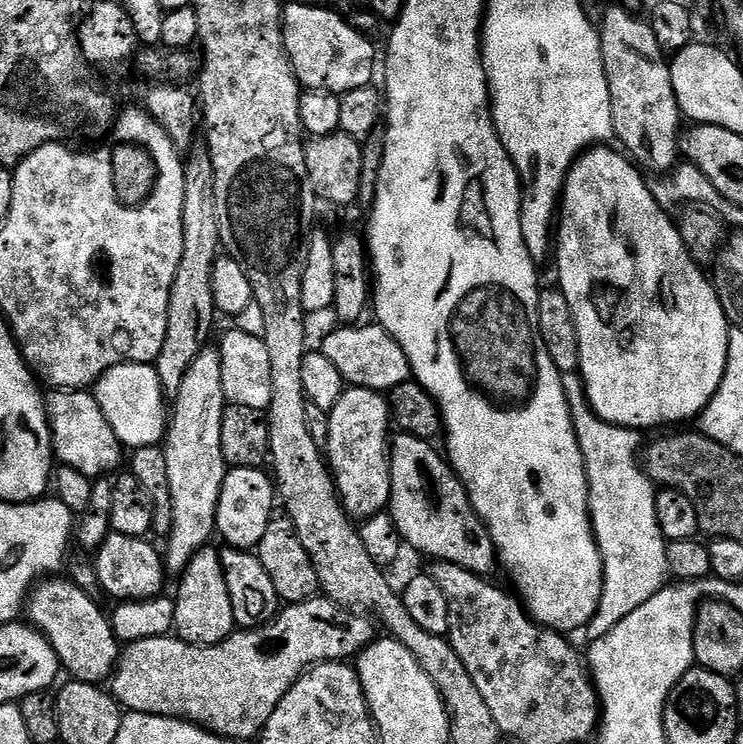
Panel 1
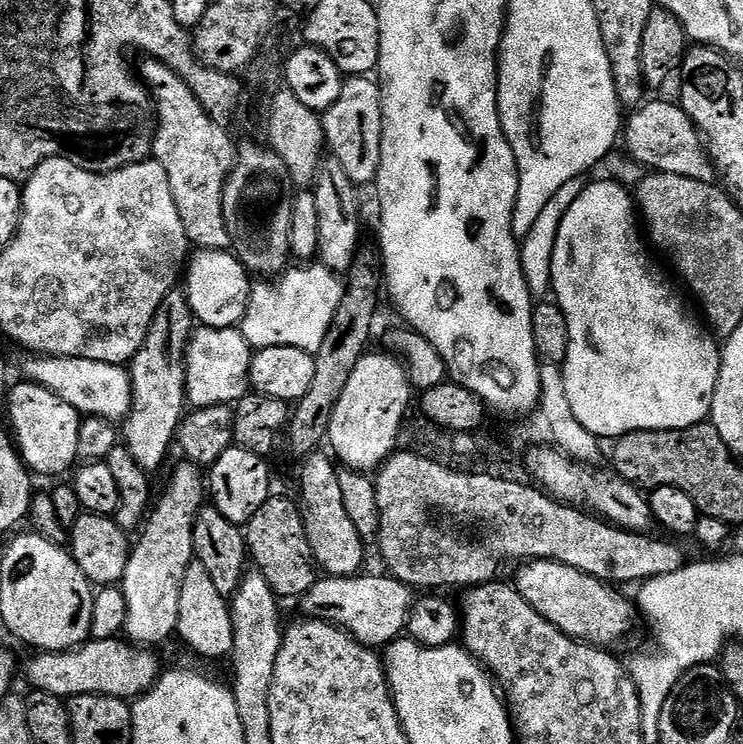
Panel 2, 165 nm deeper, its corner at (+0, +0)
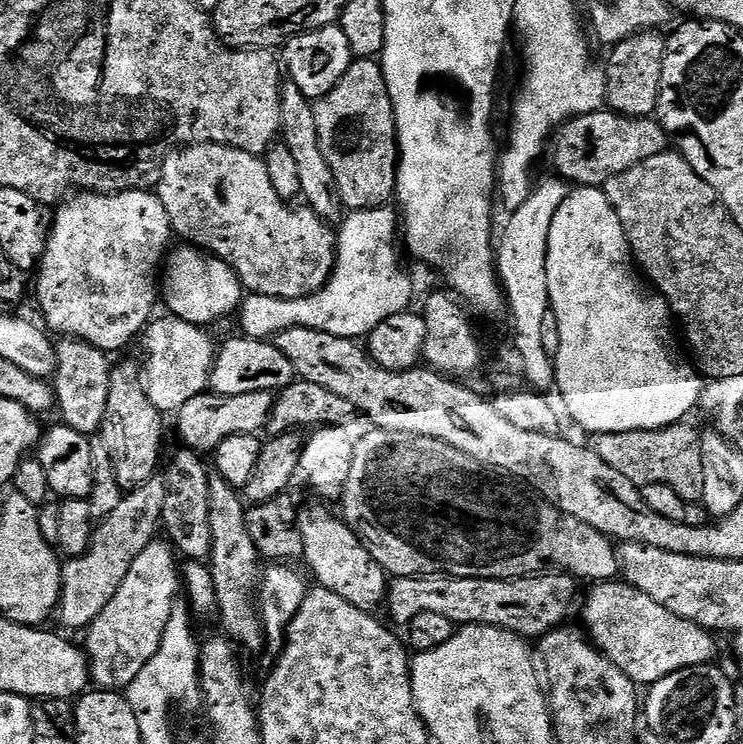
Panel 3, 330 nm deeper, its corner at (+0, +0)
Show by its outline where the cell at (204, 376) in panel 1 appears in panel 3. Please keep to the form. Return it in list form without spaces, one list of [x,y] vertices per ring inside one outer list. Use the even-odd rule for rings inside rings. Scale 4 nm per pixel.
[[[157,538],[150,546],[146,546],[146,550],[142,550],[142,554],[138,554],[138,558],[134,558],[134,566],[130,566],[126,579],[123,580],[122,586],[118,586],[114,598],[110,598],[106,610],[102,610],[102,614],[98,614],[98,618],[94,618],[94,622],[86,629],[90,680],[97,689],[127,690],[130,682],[138,678],[142,666],[146,666],[146,662],[150,662],[154,654],[158,654],[158,646],[162,646],[162,634],[166,634],[166,624],[170,622],[170,616],[177,606],[181,592],[182,572],[178,567],[177,553],[171,543]]]

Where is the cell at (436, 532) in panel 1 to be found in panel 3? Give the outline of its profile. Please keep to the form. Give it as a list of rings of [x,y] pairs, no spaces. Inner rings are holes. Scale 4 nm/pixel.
[[[596,582],[591,585],[588,597],[583,597],[584,624],[587,635],[600,650],[601,656],[610,658],[626,678],[633,680],[638,686],[651,686],[662,678],[674,674],[683,668],[693,668],[703,664],[712,664],[716,656],[717,637],[707,628],[698,626],[689,620],[678,618],[678,614],[670,614],[666,606],[658,606],[650,594],[642,594],[633,584],[627,582]]]

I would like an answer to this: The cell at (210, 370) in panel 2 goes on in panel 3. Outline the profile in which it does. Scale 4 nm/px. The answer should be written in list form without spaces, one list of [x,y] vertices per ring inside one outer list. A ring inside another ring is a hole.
[[[164,314],[161,320],[153,319],[144,329],[142,383],[145,394],[160,413],[175,414],[190,402],[190,398],[198,398],[209,391],[208,379],[218,348],[204,332],[207,331],[201,325],[182,321],[171,314]]]

